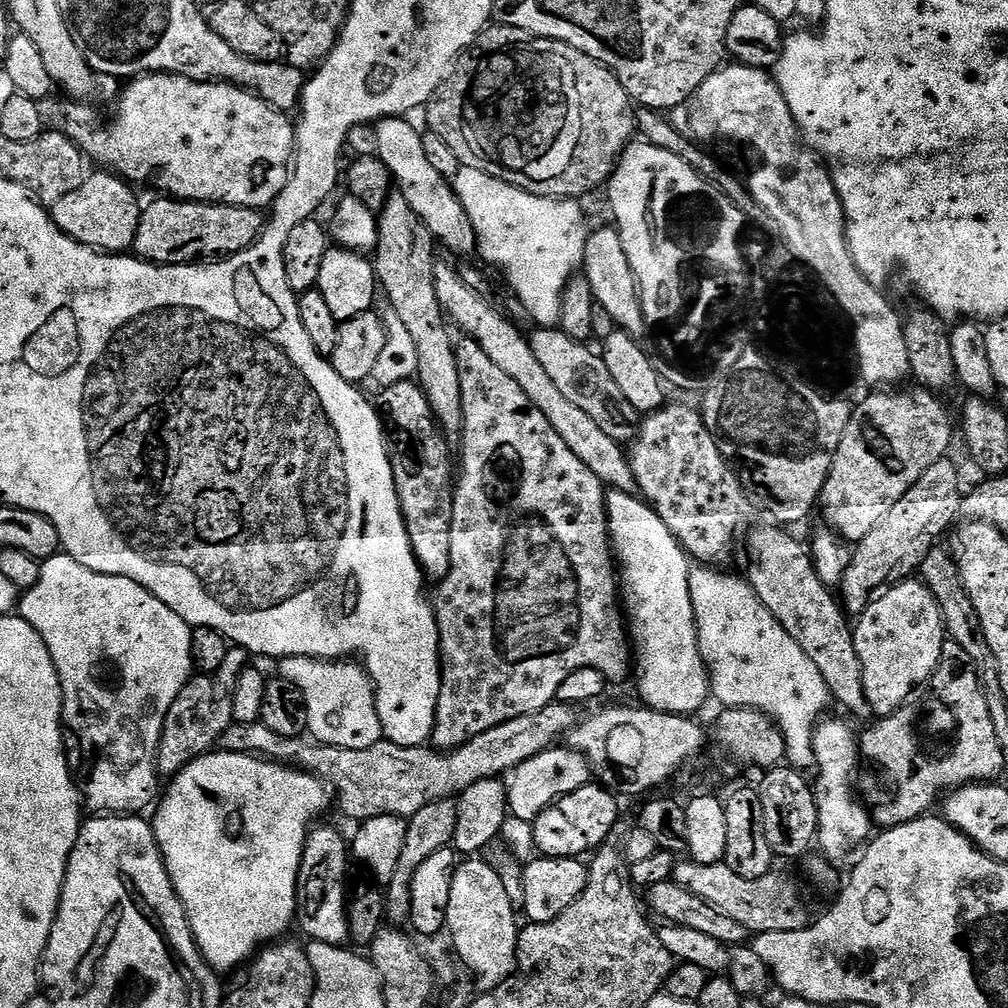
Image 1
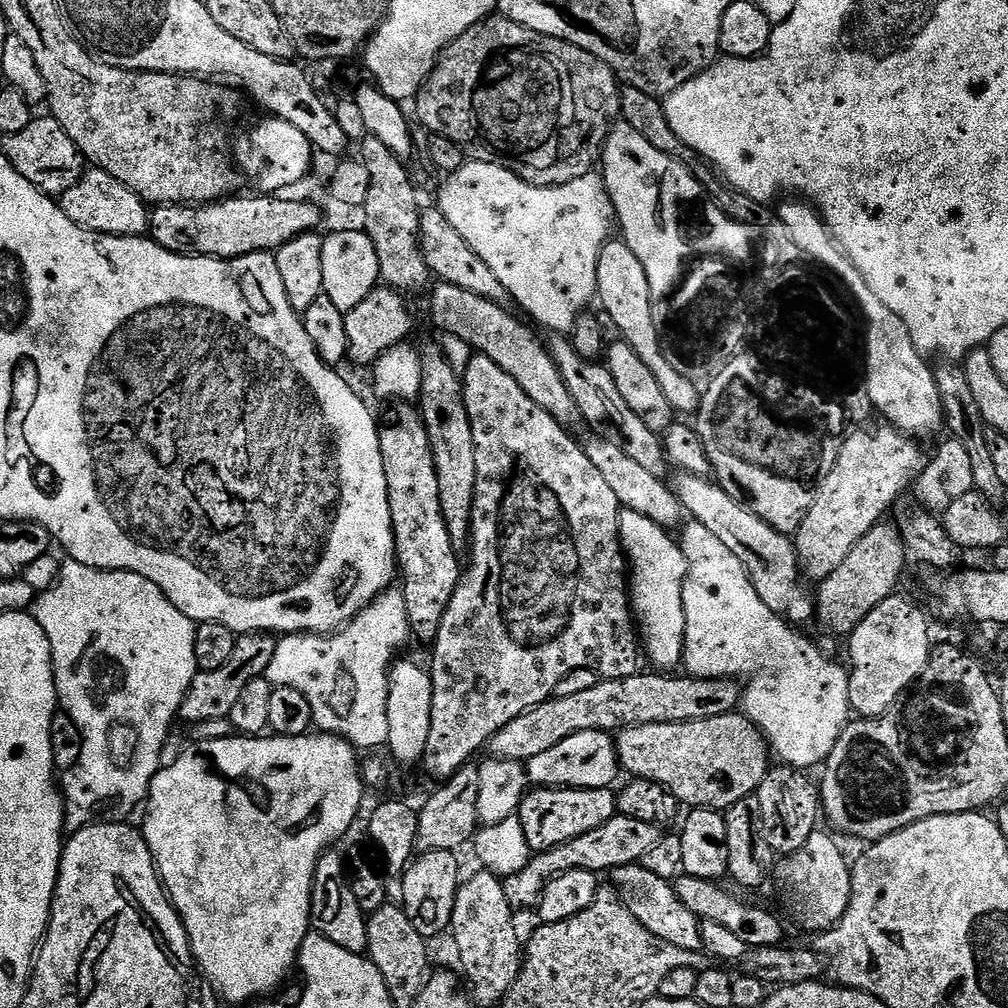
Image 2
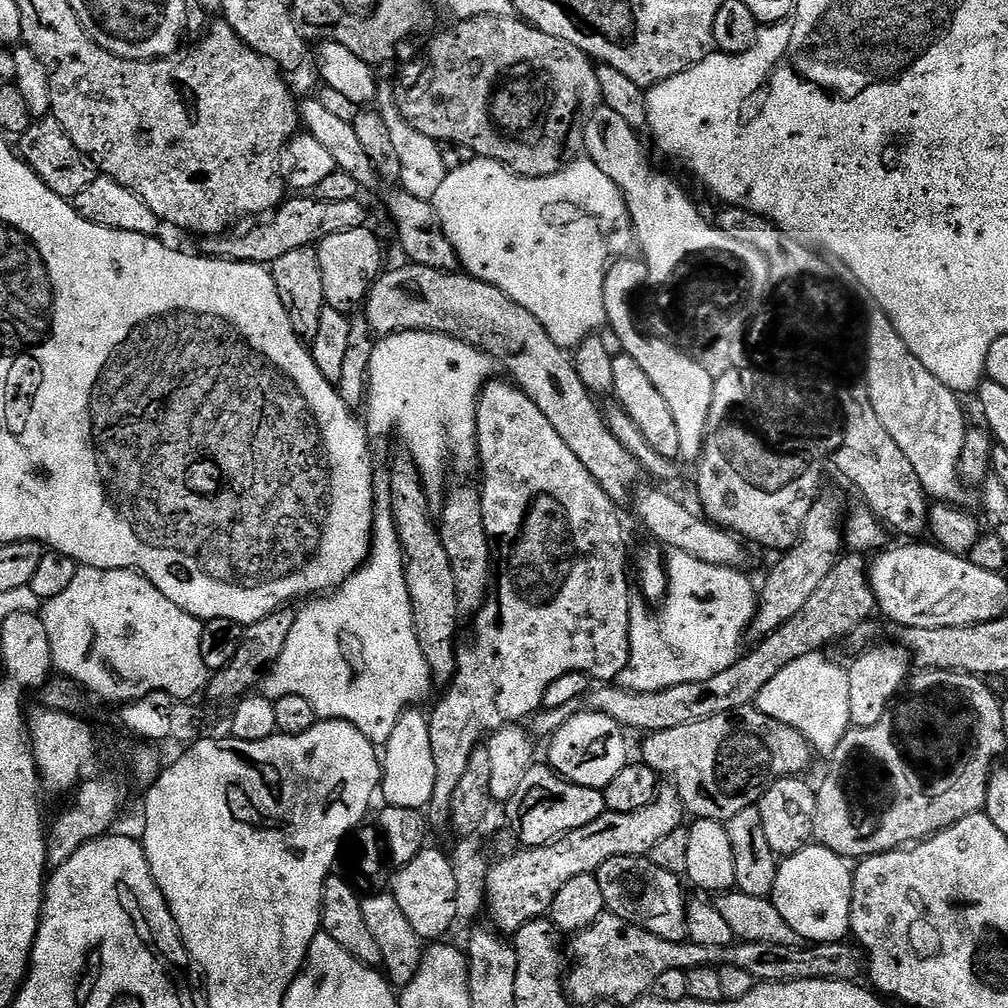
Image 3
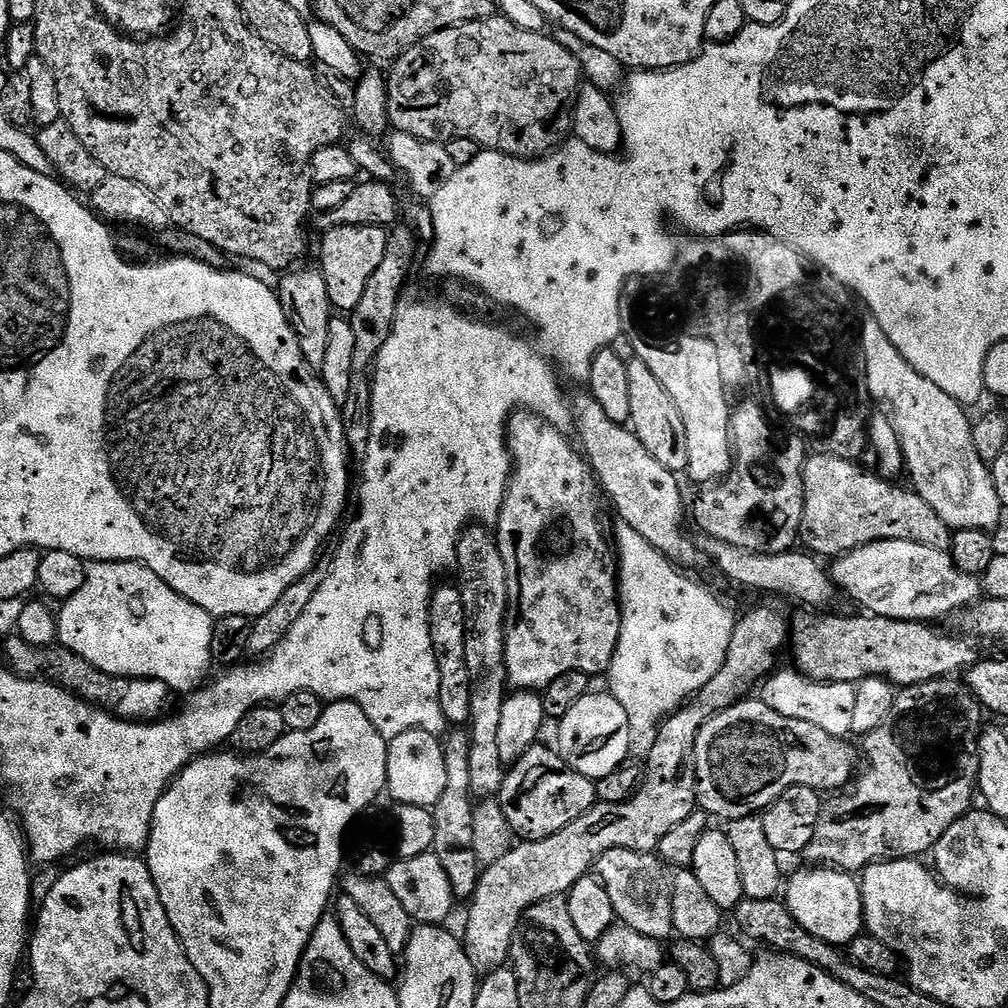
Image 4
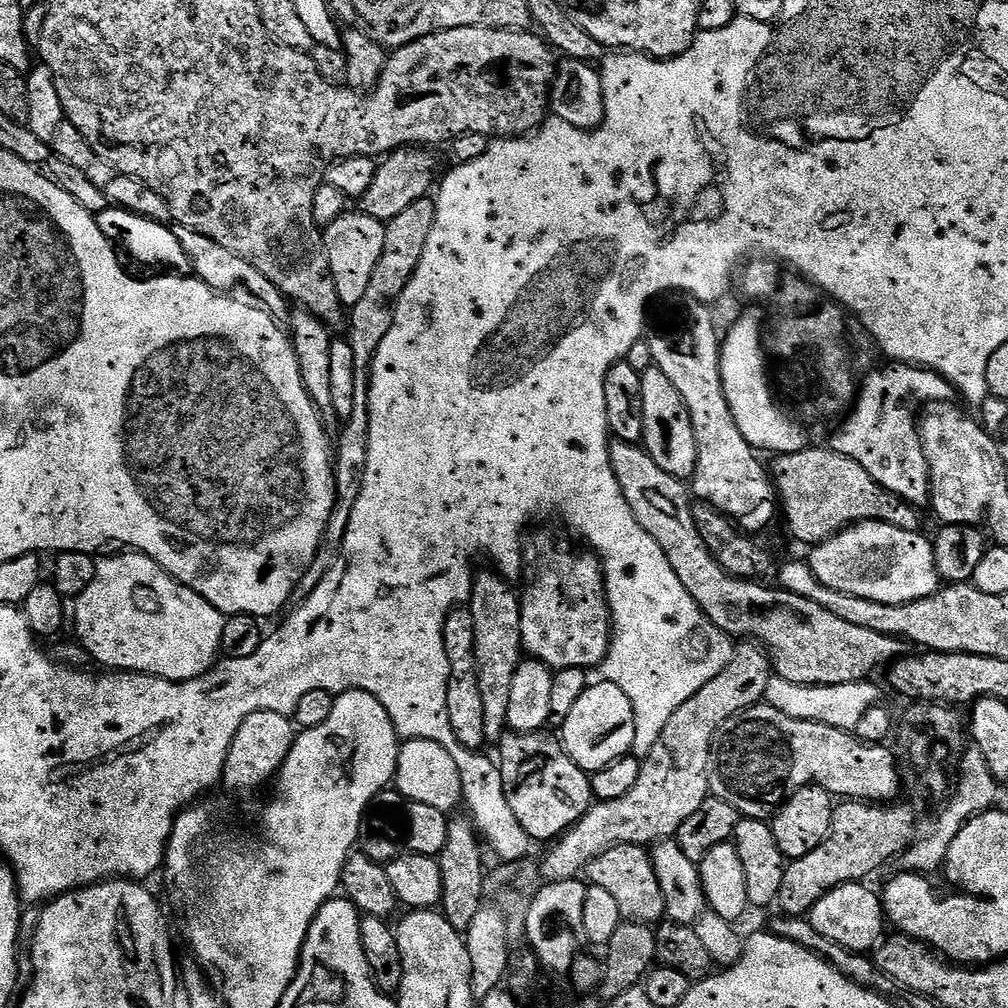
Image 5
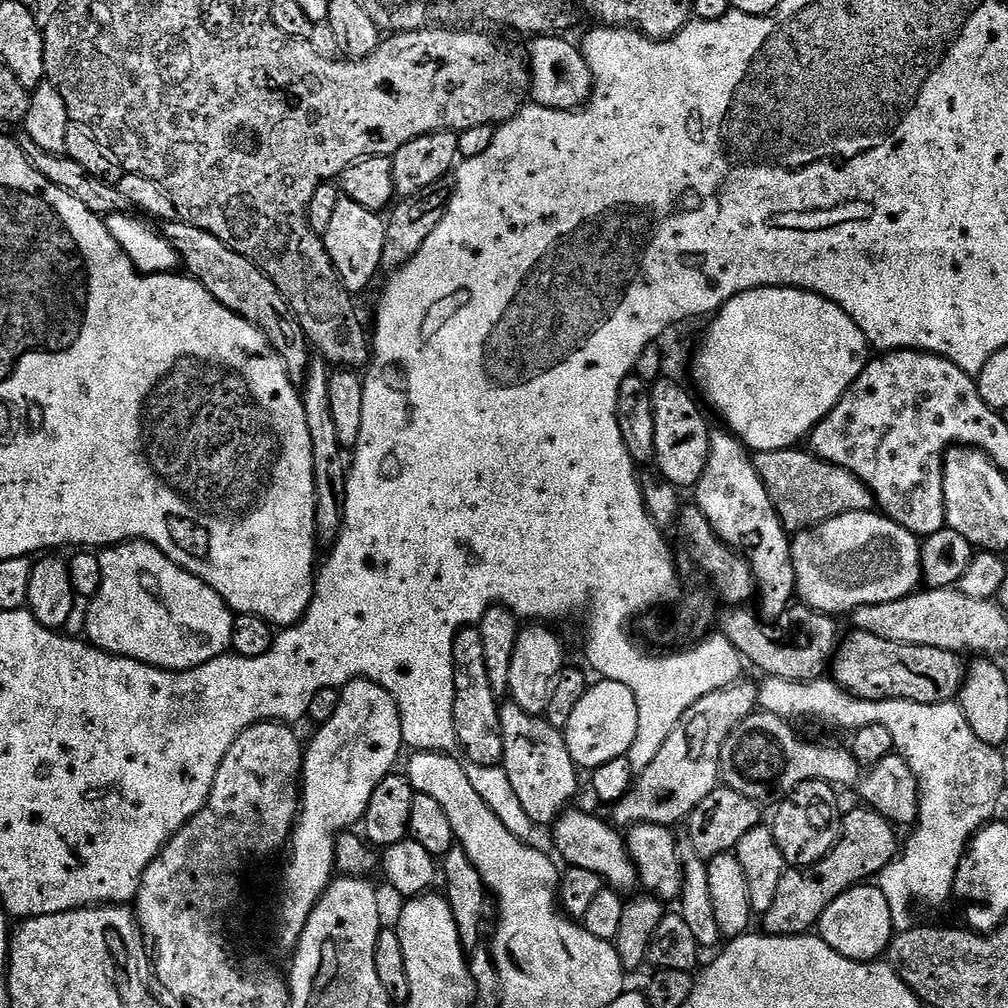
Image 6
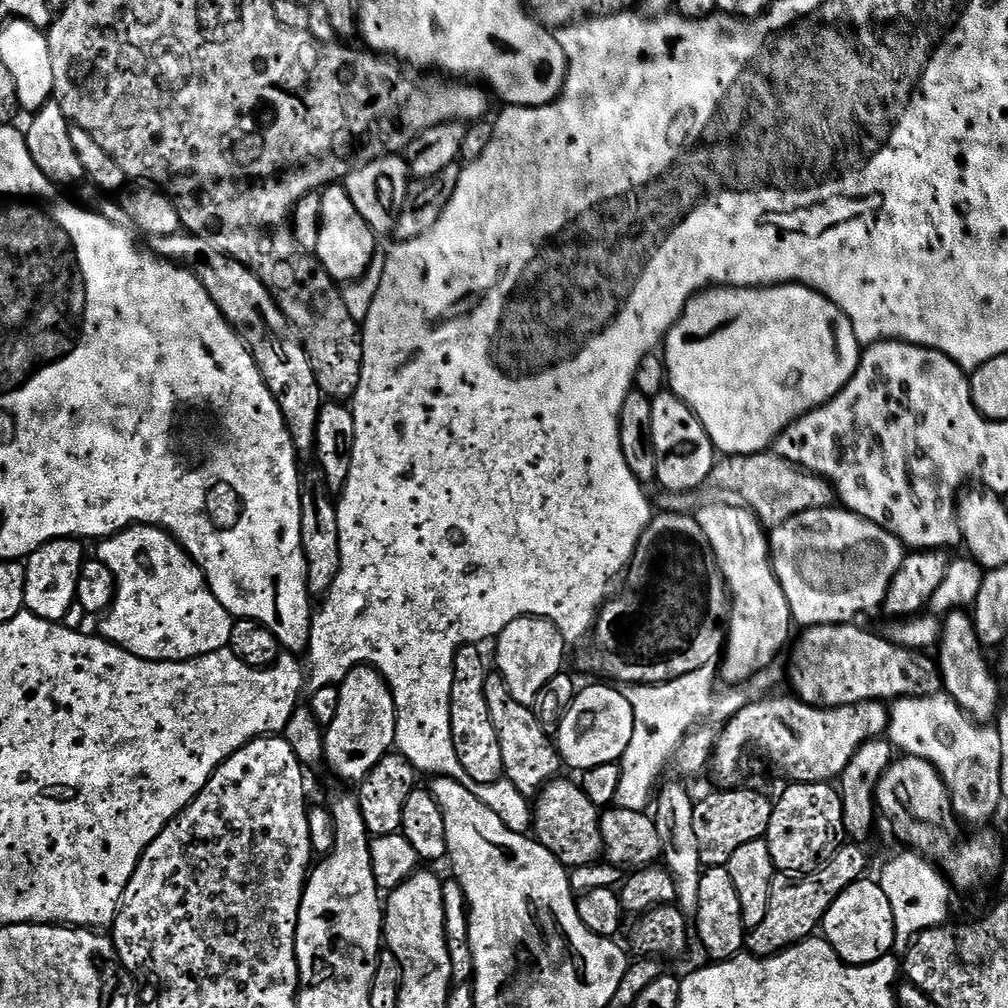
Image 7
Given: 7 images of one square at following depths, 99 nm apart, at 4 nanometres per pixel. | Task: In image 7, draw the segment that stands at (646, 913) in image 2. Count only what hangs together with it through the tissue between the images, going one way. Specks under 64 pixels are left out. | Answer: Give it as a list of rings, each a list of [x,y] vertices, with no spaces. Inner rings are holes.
[[[553,778],[540,789],[534,800],[534,836],[542,846],[550,850],[558,862],[571,870],[601,859],[602,844],[599,838],[601,809],[586,798],[583,787],[572,780]]]

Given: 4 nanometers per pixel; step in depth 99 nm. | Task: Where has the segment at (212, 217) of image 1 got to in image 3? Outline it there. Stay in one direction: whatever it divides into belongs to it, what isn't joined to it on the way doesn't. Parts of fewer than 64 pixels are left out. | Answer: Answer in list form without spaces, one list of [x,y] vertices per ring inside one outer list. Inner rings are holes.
[[[300,194],[295,197],[297,200],[292,200],[292,198],[285,199],[284,203],[280,205],[279,208],[275,209],[267,218],[261,219],[259,222],[249,223],[247,226],[249,228],[244,228],[241,232],[236,232],[237,230],[228,230],[223,234],[208,234],[203,237],[204,240],[200,244],[199,251],[203,253],[205,256],[210,256],[213,258],[219,258],[221,260],[241,260],[242,262],[246,262],[247,264],[262,264],[265,266],[271,266],[275,260],[278,258],[282,258],[282,254],[286,254],[289,250],[302,250],[303,248],[310,248],[313,246],[318,246],[322,243],[326,238],[330,238],[330,234],[342,234],[342,230],[354,230],[355,228],[365,227],[369,223],[368,221],[368,212],[366,209],[360,205],[361,201],[359,199],[355,200],[322,200],[319,198],[309,198],[307,195]]]

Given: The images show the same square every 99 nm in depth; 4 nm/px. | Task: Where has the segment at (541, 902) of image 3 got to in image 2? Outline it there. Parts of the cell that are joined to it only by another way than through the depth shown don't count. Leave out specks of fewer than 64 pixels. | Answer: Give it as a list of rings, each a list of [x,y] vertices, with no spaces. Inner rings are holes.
[[[617,814],[610,822],[606,822],[598,830],[592,830],[590,834],[574,838],[570,842],[558,845],[557,848],[535,853],[524,869],[519,870],[513,876],[504,878],[502,881],[509,905],[514,910],[535,909],[548,883],[563,872],[586,870],[597,874],[603,874],[603,872],[608,874],[613,868],[621,868],[627,864],[643,861],[646,850],[651,850],[654,842],[658,842],[661,835],[661,829],[657,825],[638,822],[634,818],[626,818]]]

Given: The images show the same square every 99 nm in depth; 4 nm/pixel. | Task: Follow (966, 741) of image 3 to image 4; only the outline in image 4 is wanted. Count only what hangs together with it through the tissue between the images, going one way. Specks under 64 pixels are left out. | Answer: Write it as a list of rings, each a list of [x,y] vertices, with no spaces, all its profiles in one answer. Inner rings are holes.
[[[945,678],[942,680],[931,680],[925,684],[915,684],[913,688],[905,688],[899,693],[894,702],[894,706],[890,710],[890,714],[886,714],[886,722],[882,722],[882,726],[878,726],[878,730],[868,733],[863,737],[864,752],[868,755],[868,769],[855,777],[854,783],[847,789],[846,794],[836,794],[831,797],[832,800],[823,805],[820,809],[820,817],[818,818],[818,826],[814,830],[814,838],[810,842],[810,846],[806,846],[802,853],[803,859],[808,860],[807,863],[812,866],[835,866],[841,872],[850,872],[853,874],[863,873],[864,869],[870,864],[878,864],[882,860],[907,860],[909,858],[923,857],[923,852],[931,853],[935,849],[936,843],[942,838],[942,834],[946,834],[946,830],[950,830],[950,826],[954,826],[954,822],[973,807],[972,796],[977,795],[978,789],[976,779],[978,778],[978,770],[980,769],[980,755],[978,754],[978,746],[980,745],[980,733],[985,727],[986,717],[985,709],[980,707],[980,703],[972,697],[972,691],[968,689],[967,683],[961,682],[956,678]],[[968,732],[968,736],[966,733]],[[931,760],[944,760],[940,764],[940,768],[936,764],[928,765]],[[952,760],[952,761],[948,761]],[[848,795],[848,796],[844,796]]]

